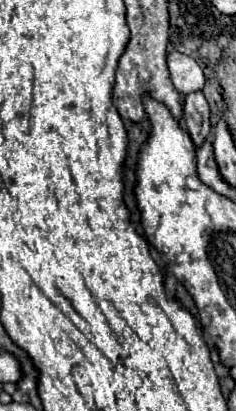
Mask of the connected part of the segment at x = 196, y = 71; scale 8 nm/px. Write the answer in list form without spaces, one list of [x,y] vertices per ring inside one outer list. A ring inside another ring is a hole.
[[[171,51],[167,55],[167,69],[169,69],[175,89],[183,95],[193,93],[193,91],[201,91],[205,85],[203,69],[189,55],[183,55],[179,51]]]

